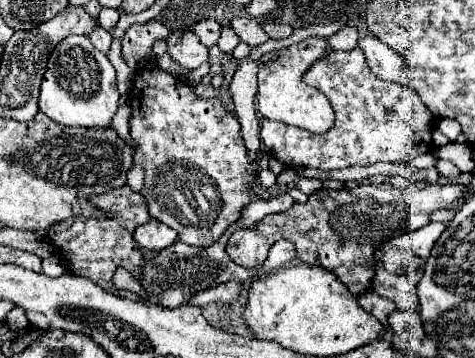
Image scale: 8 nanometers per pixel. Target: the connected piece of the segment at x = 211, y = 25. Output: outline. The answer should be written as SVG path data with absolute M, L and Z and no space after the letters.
M204 17L202 21L198 21L198 25L190 27L196 37L200 37L200 43L206 47L214 47L218 43L221 33L221 26L214 17Z

